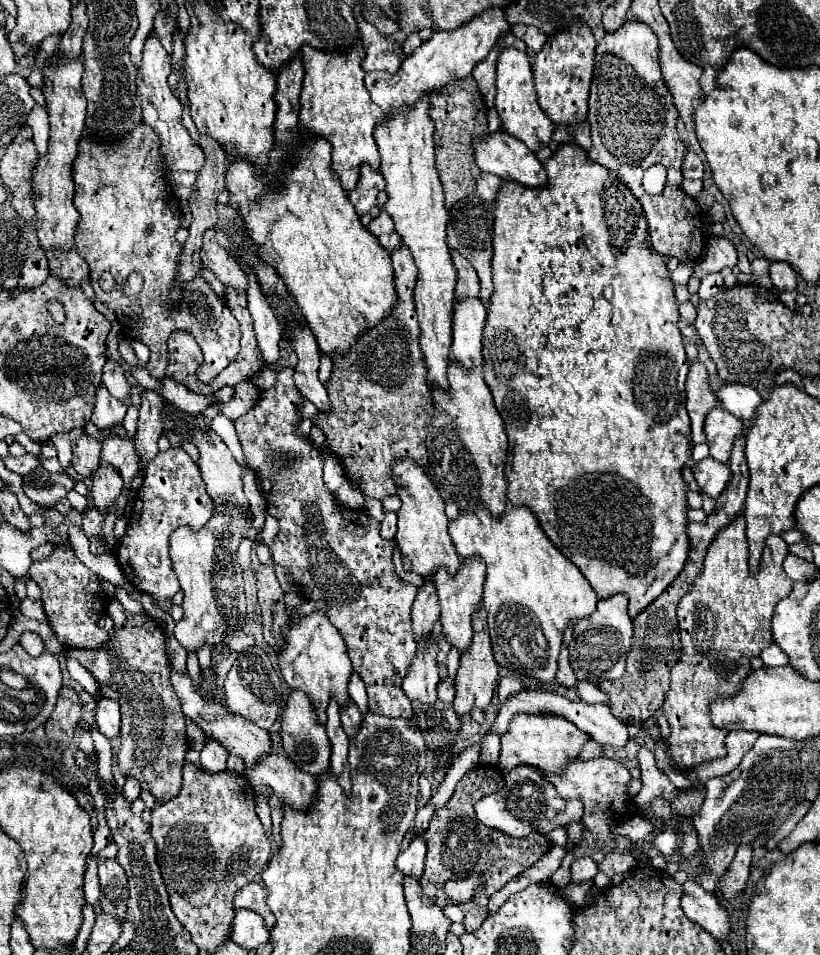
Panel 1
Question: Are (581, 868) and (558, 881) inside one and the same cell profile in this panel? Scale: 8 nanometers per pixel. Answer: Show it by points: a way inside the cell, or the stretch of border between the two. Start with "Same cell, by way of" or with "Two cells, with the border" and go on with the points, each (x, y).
Two cells, with the border (573, 882), (572, 877), (570, 877), (570, 865), (574, 863), (576, 854)

